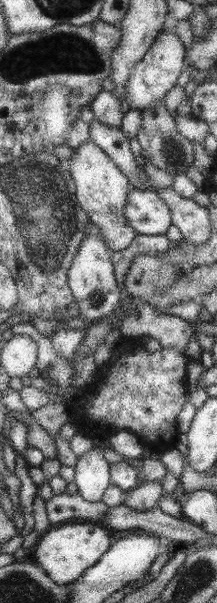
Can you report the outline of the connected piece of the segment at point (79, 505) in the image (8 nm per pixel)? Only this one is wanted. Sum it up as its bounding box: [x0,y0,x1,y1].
[45,492,111,526]

